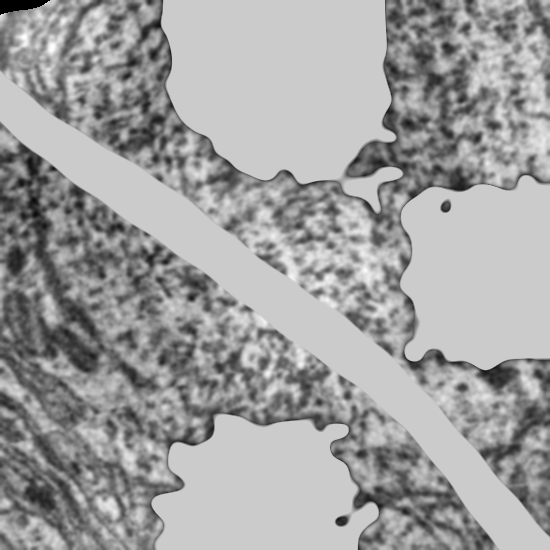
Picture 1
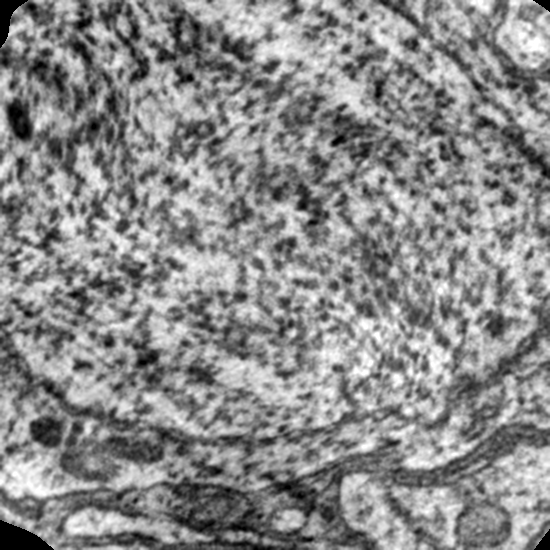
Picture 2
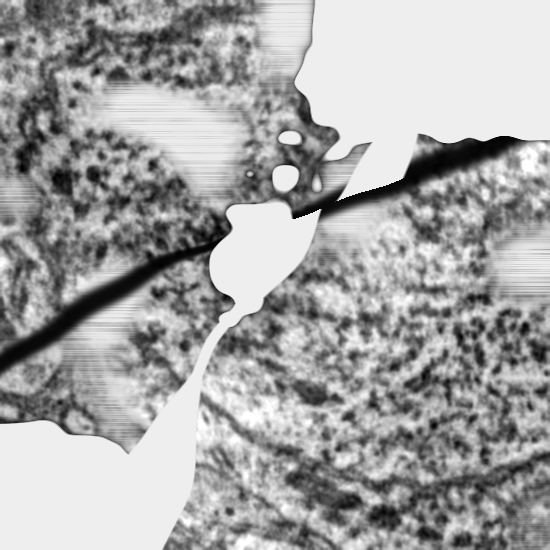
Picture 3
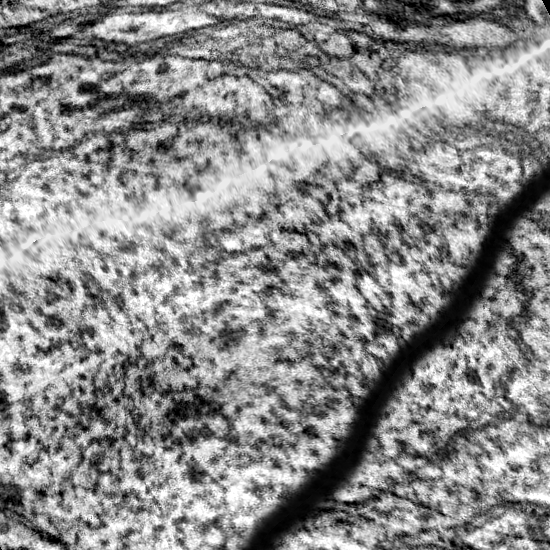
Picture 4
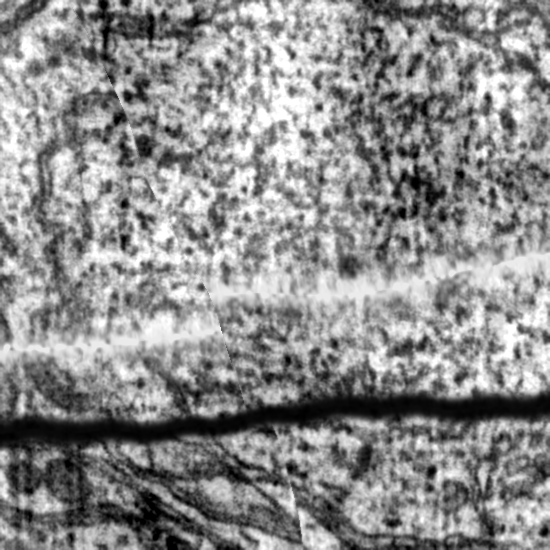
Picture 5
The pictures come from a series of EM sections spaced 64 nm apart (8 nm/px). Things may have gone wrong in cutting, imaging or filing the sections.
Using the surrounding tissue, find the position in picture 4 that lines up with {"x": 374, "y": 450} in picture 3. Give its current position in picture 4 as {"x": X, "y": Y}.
{"x": 110, "y": 161}

